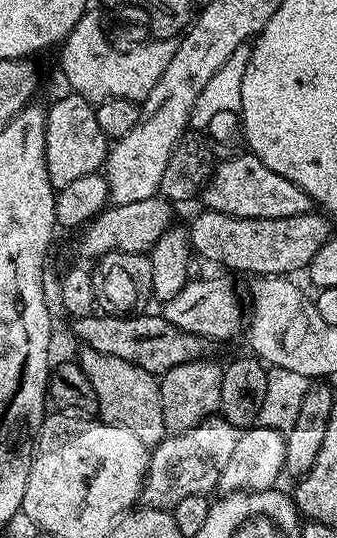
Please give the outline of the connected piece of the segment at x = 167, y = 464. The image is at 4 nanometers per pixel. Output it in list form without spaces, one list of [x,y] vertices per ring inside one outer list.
[[[215,414],[192,426],[192,430],[163,436],[160,443],[153,445],[150,453],[150,465],[142,483],[141,496],[154,498],[149,505],[151,508],[172,510],[176,502],[189,498],[192,494],[205,496],[213,493],[217,489],[224,465],[236,446],[238,434],[239,429],[223,420],[221,415]]]

